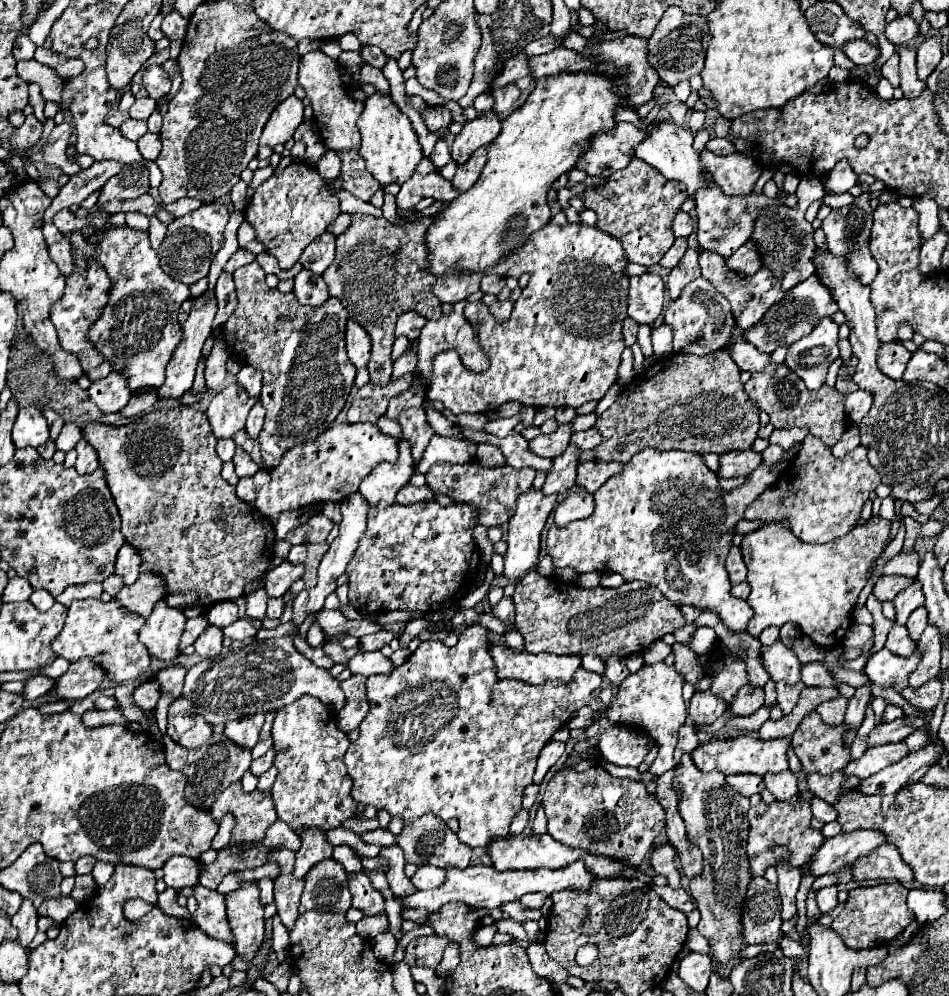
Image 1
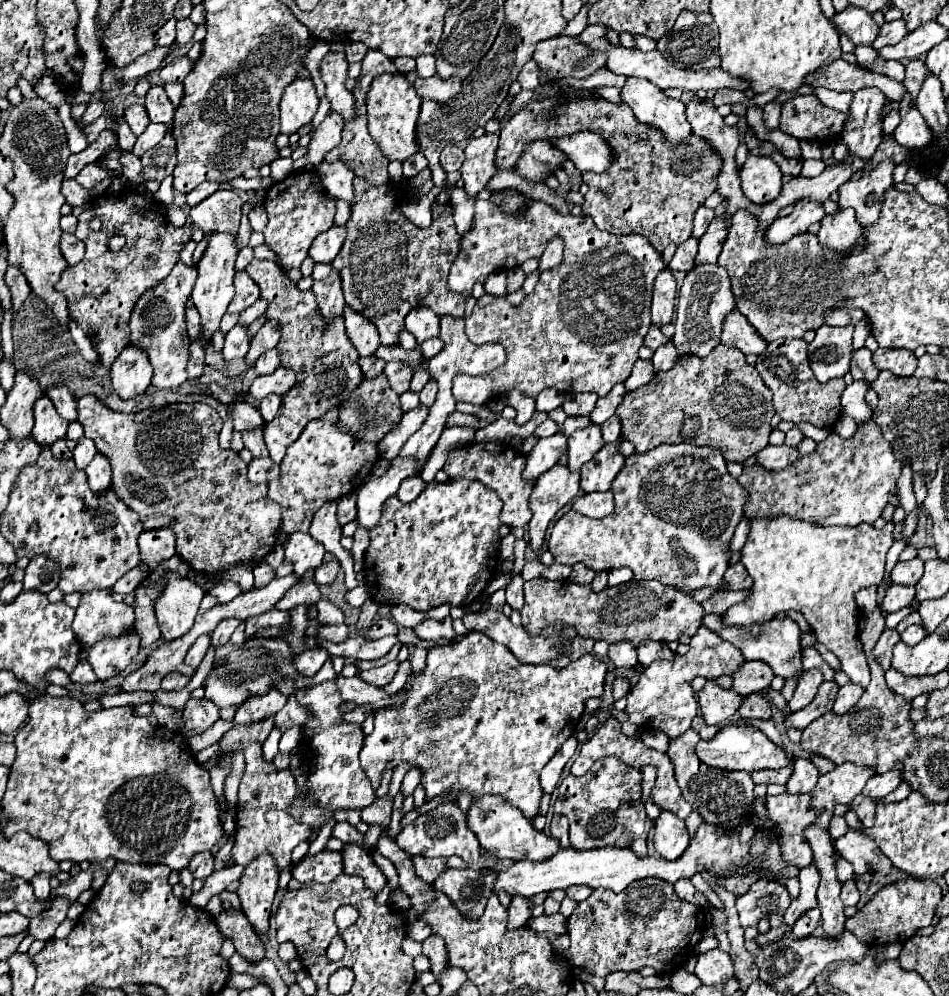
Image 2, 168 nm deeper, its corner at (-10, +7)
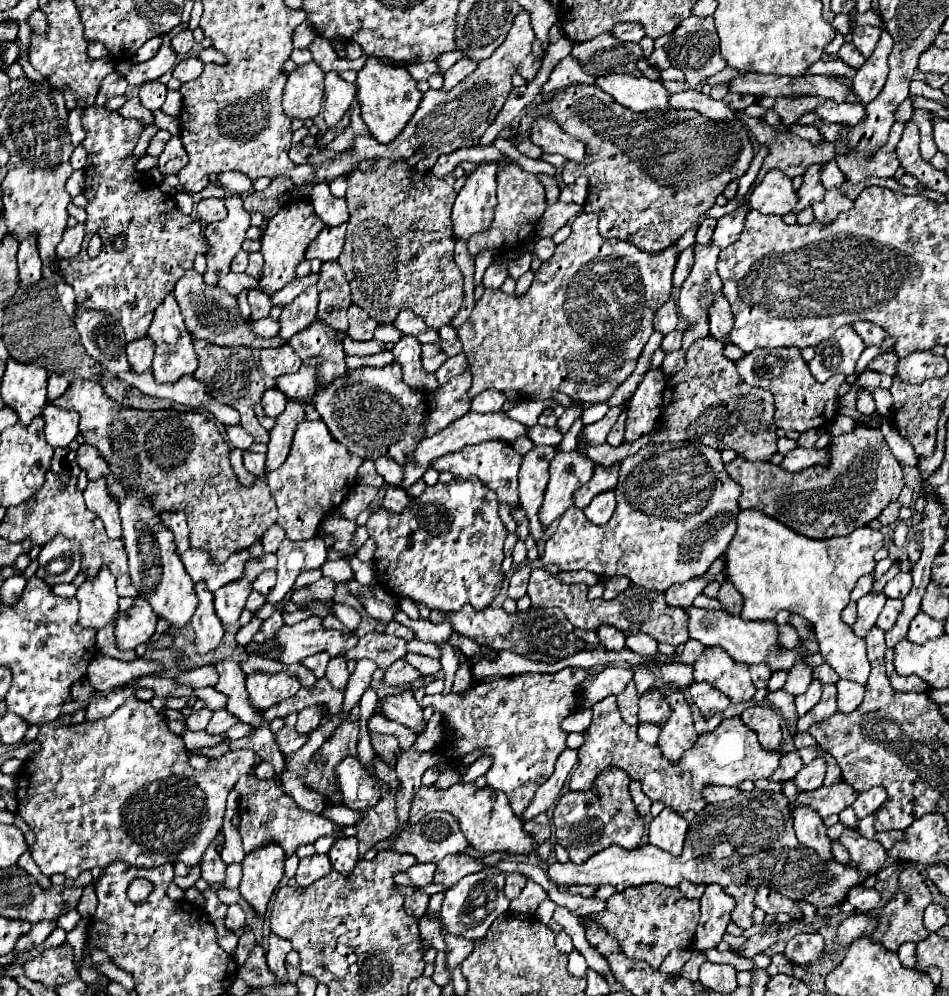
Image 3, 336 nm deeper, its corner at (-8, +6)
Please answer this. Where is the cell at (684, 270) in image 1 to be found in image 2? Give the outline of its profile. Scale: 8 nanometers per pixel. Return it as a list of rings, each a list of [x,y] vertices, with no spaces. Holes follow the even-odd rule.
[[[716,217],[708,225],[708,231],[700,237],[700,249],[698,249],[698,255],[696,255],[694,265],[716,263],[724,239],[726,239],[726,221],[722,217]]]

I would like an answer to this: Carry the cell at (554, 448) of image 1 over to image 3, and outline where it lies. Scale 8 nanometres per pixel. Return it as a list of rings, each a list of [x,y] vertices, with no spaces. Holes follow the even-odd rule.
[[[534,446],[530,452],[524,454],[520,474],[518,474],[520,506],[526,512],[526,518],[530,522],[530,536],[534,540],[542,540],[546,532],[546,526],[540,524],[538,512],[548,484],[548,466],[554,454],[556,454],[556,448],[552,446]]]

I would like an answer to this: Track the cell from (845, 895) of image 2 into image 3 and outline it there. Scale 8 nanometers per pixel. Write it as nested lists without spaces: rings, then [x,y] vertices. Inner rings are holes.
[[[852,888],[848,894],[848,902],[858,910],[858,912],[870,912],[878,908],[880,904],[880,894],[874,888]]]

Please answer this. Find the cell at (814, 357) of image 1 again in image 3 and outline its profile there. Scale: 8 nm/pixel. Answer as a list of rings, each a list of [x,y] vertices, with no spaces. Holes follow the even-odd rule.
[[[842,326],[836,334],[816,346],[816,356],[808,364],[818,382],[826,382],[834,374],[854,374],[856,362],[864,352],[864,342],[852,326]]]

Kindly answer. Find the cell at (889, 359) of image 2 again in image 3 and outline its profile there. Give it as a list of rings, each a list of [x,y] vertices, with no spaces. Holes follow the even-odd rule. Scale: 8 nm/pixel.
[[[894,352],[880,354],[880,356],[876,356],[876,358],[868,364],[868,370],[874,370],[874,372],[882,372],[882,374],[894,376],[894,372],[896,372],[896,360],[898,360],[898,356],[896,356]]]

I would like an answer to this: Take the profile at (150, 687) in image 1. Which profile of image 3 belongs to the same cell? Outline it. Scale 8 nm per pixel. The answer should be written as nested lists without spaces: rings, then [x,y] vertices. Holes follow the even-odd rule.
[[[214,666],[196,668],[192,672],[184,672],[178,676],[178,682],[190,688],[204,688],[204,686],[216,686],[218,682],[218,670]]]

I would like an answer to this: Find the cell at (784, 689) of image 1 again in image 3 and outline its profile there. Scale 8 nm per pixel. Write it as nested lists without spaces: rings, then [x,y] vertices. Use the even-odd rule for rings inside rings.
[[[812,680],[808,690],[804,694],[796,696],[796,714],[804,716],[808,710],[812,710],[816,706],[816,702],[820,700],[820,694],[822,694],[822,684],[818,680]]]

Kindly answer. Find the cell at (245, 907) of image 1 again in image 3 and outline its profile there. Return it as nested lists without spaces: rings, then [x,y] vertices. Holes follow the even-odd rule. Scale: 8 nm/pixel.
[[[270,842],[246,854],[242,862],[244,876],[240,882],[240,894],[260,916],[264,916],[268,900],[284,876],[284,860],[286,854],[280,844]]]

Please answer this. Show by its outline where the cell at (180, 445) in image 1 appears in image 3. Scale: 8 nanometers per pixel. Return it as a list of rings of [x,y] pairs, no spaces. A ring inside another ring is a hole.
[[[76,378],[76,380],[68,386],[68,390],[66,390],[62,396],[58,396],[56,400],[52,400],[50,404],[60,406],[60,408],[66,408],[66,410],[74,410],[74,412],[80,414],[80,432],[84,434],[86,444],[92,444],[92,446],[96,446],[96,448],[100,450],[100,454],[104,456],[104,460],[106,460],[108,466],[112,468],[114,476],[120,478],[122,484],[128,488],[128,494],[138,494],[138,492],[146,492],[146,494],[148,494],[148,492],[150,492],[152,506],[156,508],[158,514],[160,514],[160,512],[166,512],[166,510],[184,512],[184,514],[188,516],[188,526],[190,526],[190,546],[192,546],[192,548],[204,548],[204,550],[208,550],[208,552],[212,554],[212,558],[214,558],[216,564],[222,564],[222,562],[228,560],[230,554],[252,546],[252,544],[276,522],[278,510],[276,510],[276,502],[272,500],[272,494],[270,494],[270,490],[268,490],[266,480],[264,480],[264,478],[258,478],[256,484],[250,486],[250,488],[240,486],[240,482],[238,482],[238,478],[236,478],[236,474],[234,474],[234,470],[232,470],[232,466],[230,466],[230,446],[228,446],[228,442],[222,438],[222,434],[218,432],[216,424],[214,424],[208,416],[204,416],[204,414],[200,414],[200,412],[176,412],[176,410],[132,410],[132,408],[128,408],[128,406],[122,406],[122,404],[112,402],[112,400],[104,394],[104,388],[102,388],[100,384],[96,384],[96,382],[92,382],[92,380],[84,380],[84,378]]]

